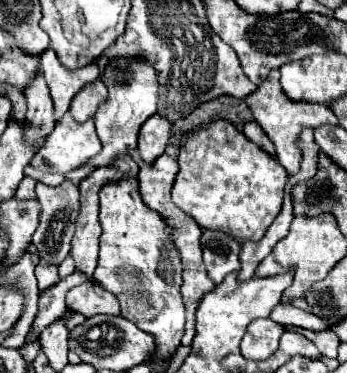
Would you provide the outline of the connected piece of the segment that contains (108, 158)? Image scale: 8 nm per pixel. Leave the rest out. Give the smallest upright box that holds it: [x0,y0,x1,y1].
[66,60,158,186]

